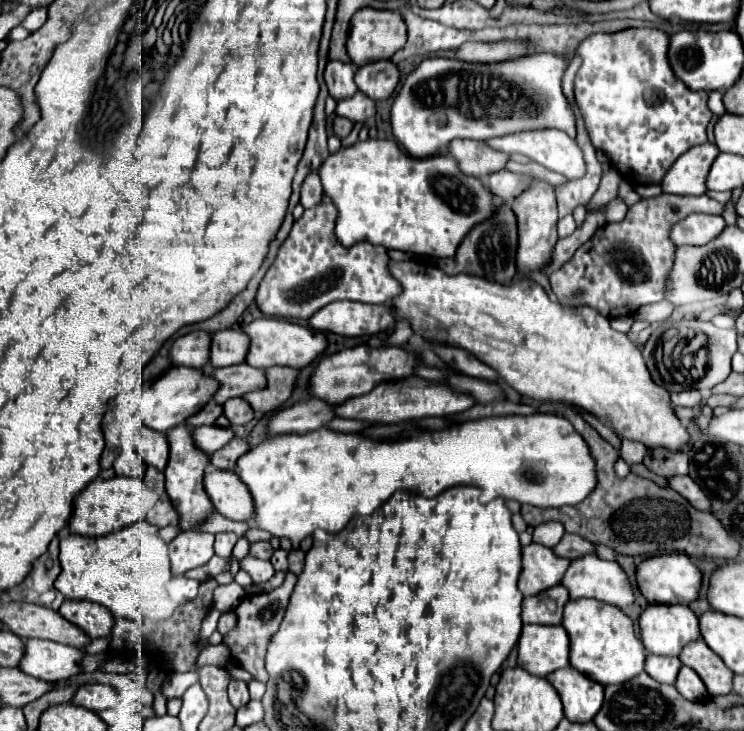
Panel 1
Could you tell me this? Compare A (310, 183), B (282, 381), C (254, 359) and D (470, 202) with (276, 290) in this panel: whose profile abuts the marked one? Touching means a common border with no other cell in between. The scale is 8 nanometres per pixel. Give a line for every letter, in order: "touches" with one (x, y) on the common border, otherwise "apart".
A: touches (315, 205)
B: apart
C: touches (277, 316)
D: touches (337, 236)

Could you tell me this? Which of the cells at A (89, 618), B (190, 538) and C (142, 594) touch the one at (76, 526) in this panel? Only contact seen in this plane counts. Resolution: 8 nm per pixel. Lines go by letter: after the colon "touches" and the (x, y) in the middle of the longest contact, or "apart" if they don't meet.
A: apart
B: apart
C: touches (100, 535)

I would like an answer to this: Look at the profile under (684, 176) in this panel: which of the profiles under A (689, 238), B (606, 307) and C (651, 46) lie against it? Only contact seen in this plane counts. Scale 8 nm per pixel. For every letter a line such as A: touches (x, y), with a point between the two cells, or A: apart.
A: apart
B: touches (685, 194)
C: touches (678, 157)

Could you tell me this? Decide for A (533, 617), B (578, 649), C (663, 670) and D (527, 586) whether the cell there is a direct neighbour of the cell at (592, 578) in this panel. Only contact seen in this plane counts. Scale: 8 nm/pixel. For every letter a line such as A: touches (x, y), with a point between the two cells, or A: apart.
A: touches (567, 590)
B: touches (598, 600)
C: apart
D: touches (564, 573)

